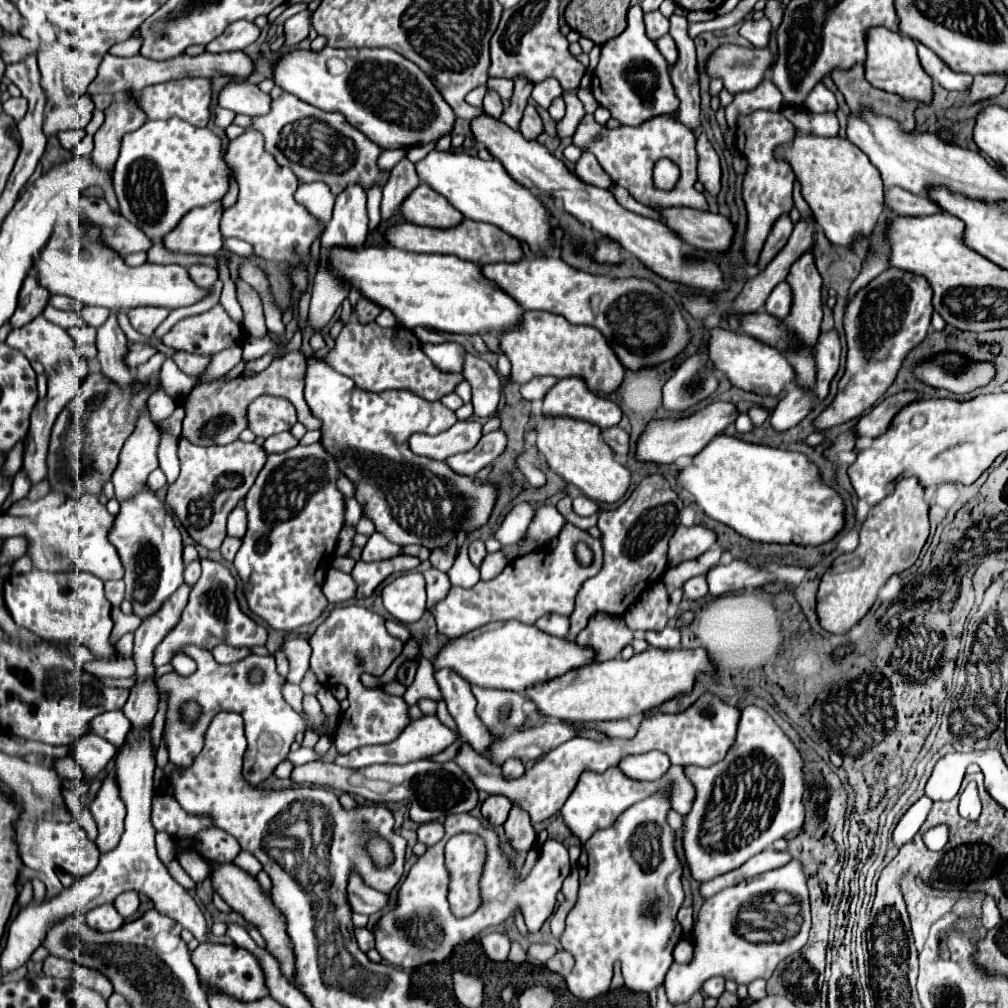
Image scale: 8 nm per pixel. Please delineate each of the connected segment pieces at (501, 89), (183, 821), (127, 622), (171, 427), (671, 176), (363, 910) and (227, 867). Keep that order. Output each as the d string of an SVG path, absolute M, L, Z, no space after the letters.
M490 78L488 86L498 92L498 96L502 98L502 102L508 102L510 94L512 94L512 88L514 88L514 82L508 80L508 78Z
M154 794L152 824L156 832L166 832L174 840L182 840L182 838L194 840L194 836L200 830L214 826L214 822L206 818L206 814L200 814L200 816L186 814L186 810L182 810L182 806L178 806L178 802L168 794Z
M112 608L113 629L110 643L114 645L124 634L134 632L142 620L134 614L124 614L120 608Z
M178 404L176 410L174 410L174 414L172 414L168 420L164 420L160 426L162 426L164 430L172 432L176 438L180 438L180 432L182 432L182 418L184 418L184 406Z
M660 160L658 164L656 164L656 168L654 168L654 184L658 186L658 188L662 188L662 190L670 190L670 188L674 188L676 186L676 182L678 182L678 166L674 164L674 162L670 162L670 160Z
M352 874L350 884L348 884L348 900L354 912L370 916L374 912L380 912L388 904L388 894L382 894L366 886L356 874Z
M210 862L214 872L212 872L212 884L214 890L226 900L226 904L244 916L246 922L250 922L254 928L258 928L258 932L264 936L266 940L266 950L276 958L276 962L280 964L282 974L288 978L290 984L296 986L296 958L294 958L294 946L290 942L290 936L286 932L286 918L284 914L274 906L274 902L270 900L270 896L260 888L258 880L254 876L250 876L248 872L244 872L242 868L234 866L234 864L220 864L220 862Z

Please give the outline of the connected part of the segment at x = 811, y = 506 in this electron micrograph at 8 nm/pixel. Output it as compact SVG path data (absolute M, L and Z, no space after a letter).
M718 434L708 446L692 458L692 464L678 472L678 482L688 490L696 504L714 520L734 528L738 534L758 542L780 542L780 544L824 544L836 536L844 526L844 504L842 498L828 488L818 474L818 468L808 462L804 454L778 450L762 444L750 444L734 436Z

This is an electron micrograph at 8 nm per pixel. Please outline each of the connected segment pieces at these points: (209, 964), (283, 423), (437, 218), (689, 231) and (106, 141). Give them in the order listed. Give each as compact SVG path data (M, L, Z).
M206 942L206 944L200 944L192 952L192 962L194 962L194 966L198 966L200 982L206 982L214 990L222 990L224 994L230 994L238 1000L251 1002L270 994L258 958L252 952L248 952L246 948L240 948L240 946L234 946L234 944L226 946L226 944Z
M266 394L250 402L246 420L256 438L270 438L274 434L290 430L296 424L296 410L292 402Z
M424 182L406 196L406 202L402 202L398 212L404 220L430 228L450 228L464 218L450 202L446 202L446 198L442 198L442 194L430 190Z
M656 208L656 212L662 214L664 224L690 248L722 254L732 242L734 226L726 216L690 208Z
M134 94L116 96L114 102L104 110L104 124L94 134L92 158L94 164L102 170L114 168L122 136L138 130L146 122L146 114L142 114L142 110L138 110L130 98L134 98Z

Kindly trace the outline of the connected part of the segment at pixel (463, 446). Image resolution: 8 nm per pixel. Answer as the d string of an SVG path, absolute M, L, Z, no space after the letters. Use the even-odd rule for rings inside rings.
M474 420L456 422L450 430L428 436L428 434L414 434L410 438L410 450L420 456L428 456L432 460L446 460L458 452L472 450L478 440L482 438L482 424Z

